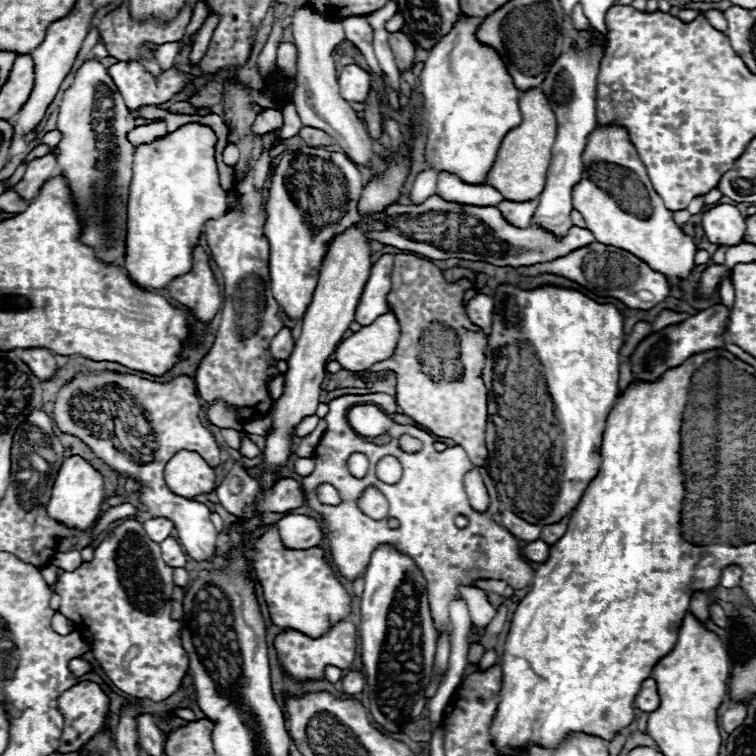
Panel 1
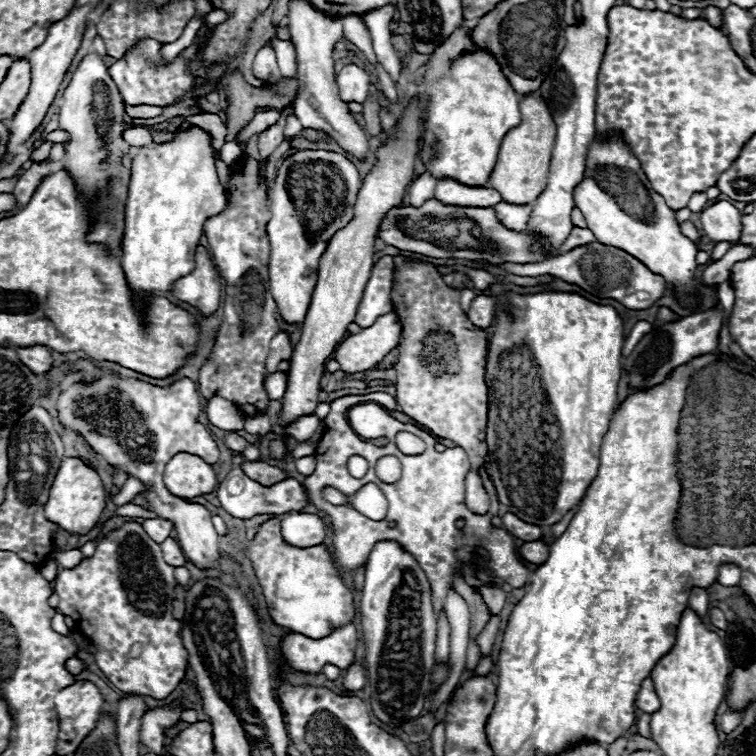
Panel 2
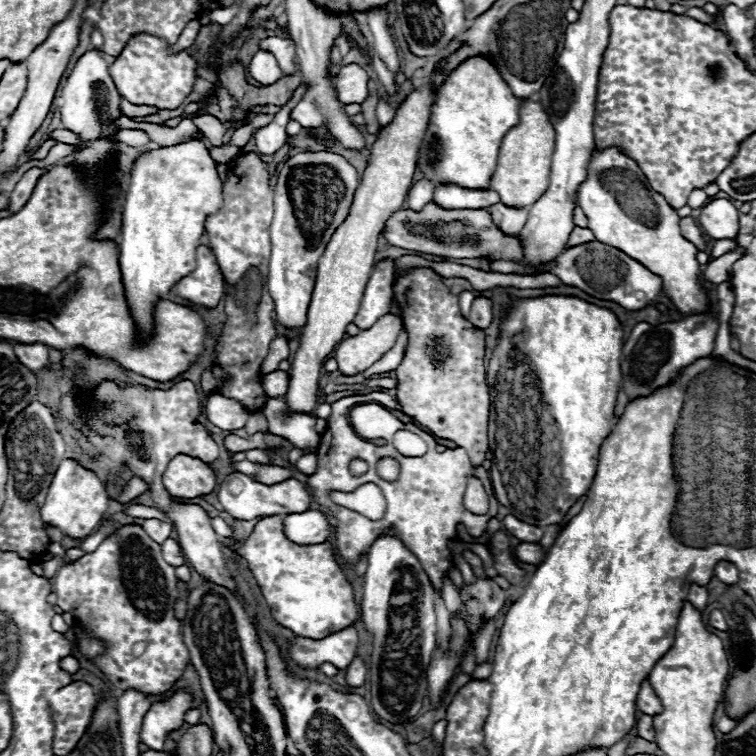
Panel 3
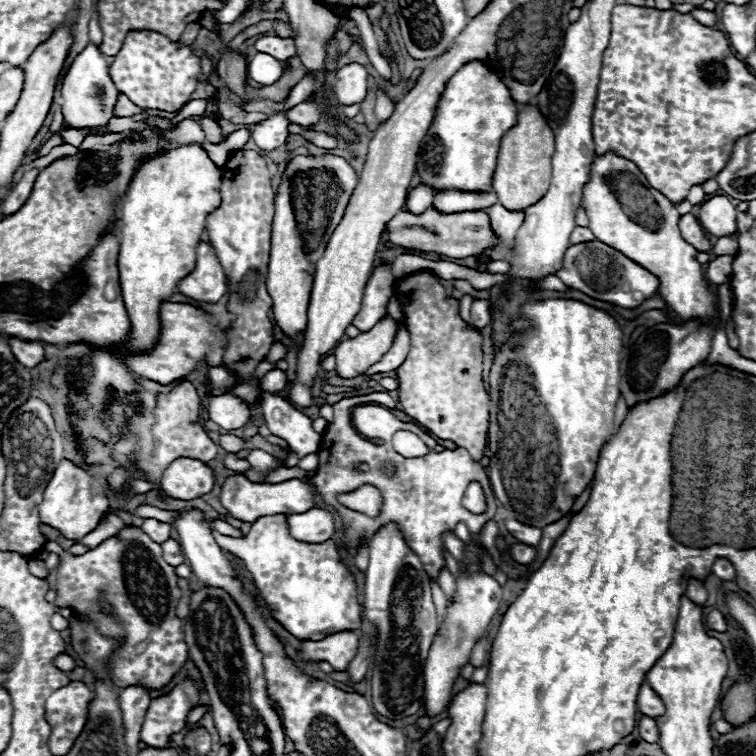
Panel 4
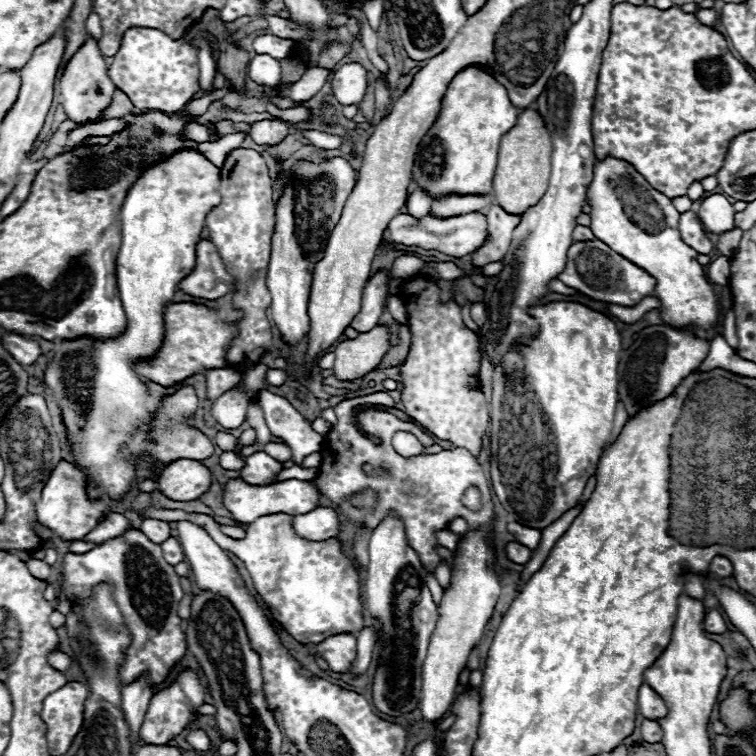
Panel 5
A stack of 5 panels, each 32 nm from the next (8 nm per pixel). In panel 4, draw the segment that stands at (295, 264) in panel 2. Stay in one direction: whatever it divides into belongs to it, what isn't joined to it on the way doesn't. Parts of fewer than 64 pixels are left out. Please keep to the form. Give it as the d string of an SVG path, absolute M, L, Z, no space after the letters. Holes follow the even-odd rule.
M296 156L284 170L282 182L278 186L276 194L276 212L274 212L274 224L272 224L272 254L270 254L270 264L268 264L268 276L266 276L266 286L272 296L272 318L276 326L292 340L304 334L308 328L308 302L310 302L310 292L312 292L312 282L314 282L314 270L316 262L322 258L324 248L330 240L330 234L334 232L336 224L340 224L346 204L352 196L352 190L358 184L358 174L356 170L340 156Z

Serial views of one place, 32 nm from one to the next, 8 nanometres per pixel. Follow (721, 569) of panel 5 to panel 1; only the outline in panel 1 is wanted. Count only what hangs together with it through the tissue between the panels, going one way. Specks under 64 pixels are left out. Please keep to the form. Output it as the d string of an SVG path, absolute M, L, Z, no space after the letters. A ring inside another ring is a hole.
M726 566L722 570L722 576L720 576L720 584L724 588L734 588L740 584L740 576L742 576L742 570L738 566Z

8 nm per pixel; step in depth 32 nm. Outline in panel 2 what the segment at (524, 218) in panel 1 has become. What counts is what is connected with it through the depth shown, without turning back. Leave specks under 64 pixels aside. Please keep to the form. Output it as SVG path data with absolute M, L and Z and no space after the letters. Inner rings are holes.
M494 204L492 210L496 212L496 218L502 226L510 228L510 230L524 230L528 224L528 216L530 216L530 206L516 206L516 204Z

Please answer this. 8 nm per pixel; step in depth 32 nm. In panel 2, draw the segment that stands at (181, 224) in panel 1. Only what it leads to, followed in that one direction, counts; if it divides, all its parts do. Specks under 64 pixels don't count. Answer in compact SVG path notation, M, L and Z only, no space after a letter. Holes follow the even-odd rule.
M202 128L182 132L170 144L140 148L132 162L124 208L122 270L134 298L164 294L172 284L194 270L194 252L208 216L224 210L226 196L216 174L210 136Z

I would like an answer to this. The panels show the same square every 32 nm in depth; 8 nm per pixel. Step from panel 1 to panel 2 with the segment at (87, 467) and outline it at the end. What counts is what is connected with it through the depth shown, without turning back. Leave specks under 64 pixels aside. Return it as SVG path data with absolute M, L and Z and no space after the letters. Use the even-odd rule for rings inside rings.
M64 458L52 482L48 502L44 504L44 518L54 522L72 536L84 536L100 524L102 512L106 510L106 500L108 496L100 476L92 468L88 468L82 460Z

